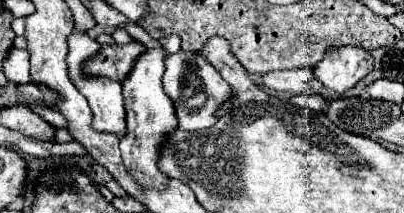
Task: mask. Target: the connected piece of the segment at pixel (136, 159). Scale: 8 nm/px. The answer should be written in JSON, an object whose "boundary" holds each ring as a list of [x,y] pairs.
{"boundary":[[[134,22],[122,24],[120,28],[124,28],[130,34],[130,38],[140,42],[146,50],[136,58],[134,68],[122,82],[124,100],[126,100],[126,134],[120,138],[119,148],[128,172],[136,176],[140,183],[160,190],[168,183],[168,177],[158,170],[158,164],[156,164],[158,150],[160,150],[160,144],[164,142],[166,134],[172,132],[178,124],[172,100],[166,96],[166,92],[162,88],[162,74],[166,70],[166,66],[164,66],[166,50],[160,46],[160,42],[152,40],[150,34],[142,26],[138,26]]]}

